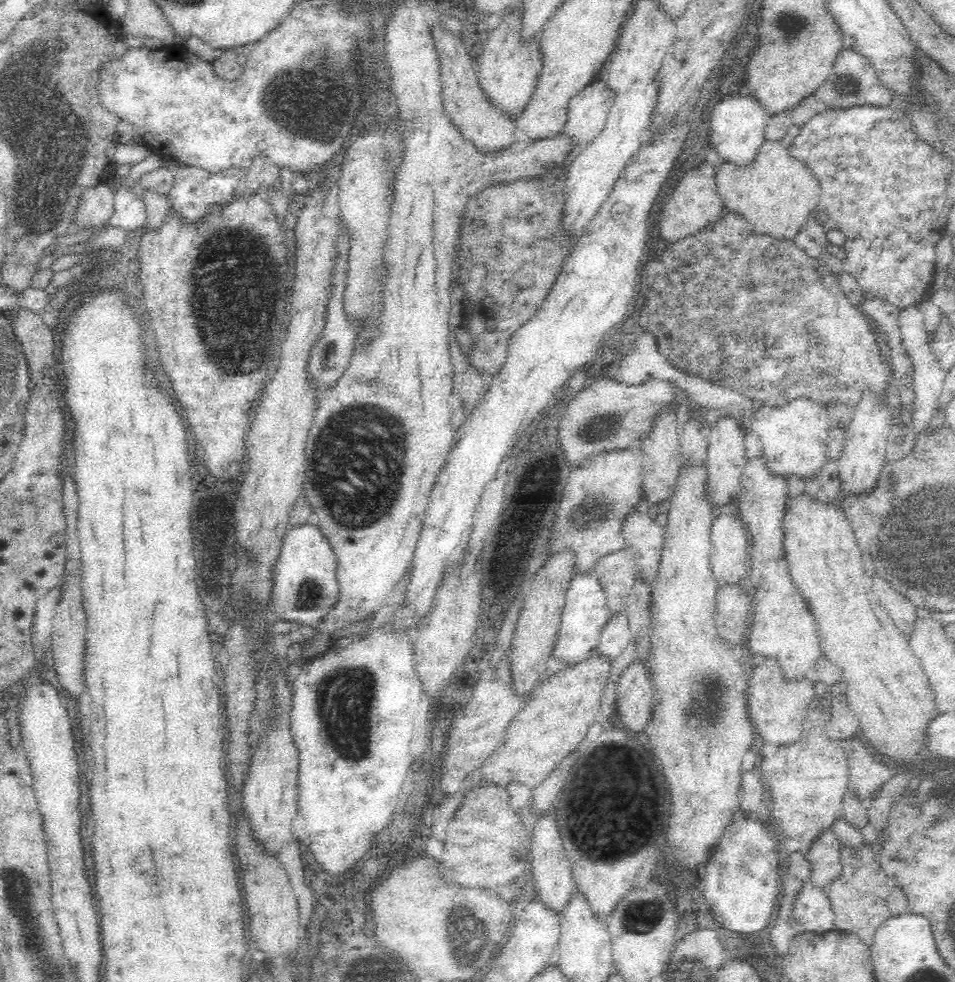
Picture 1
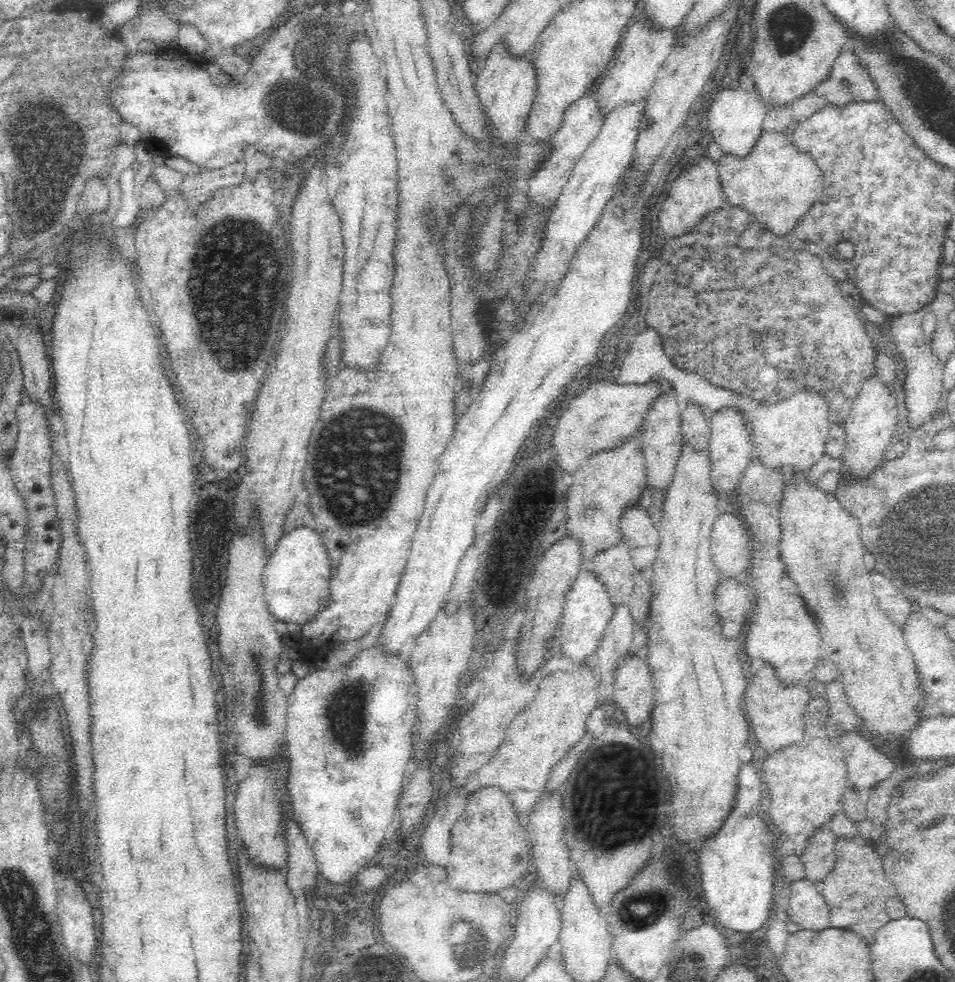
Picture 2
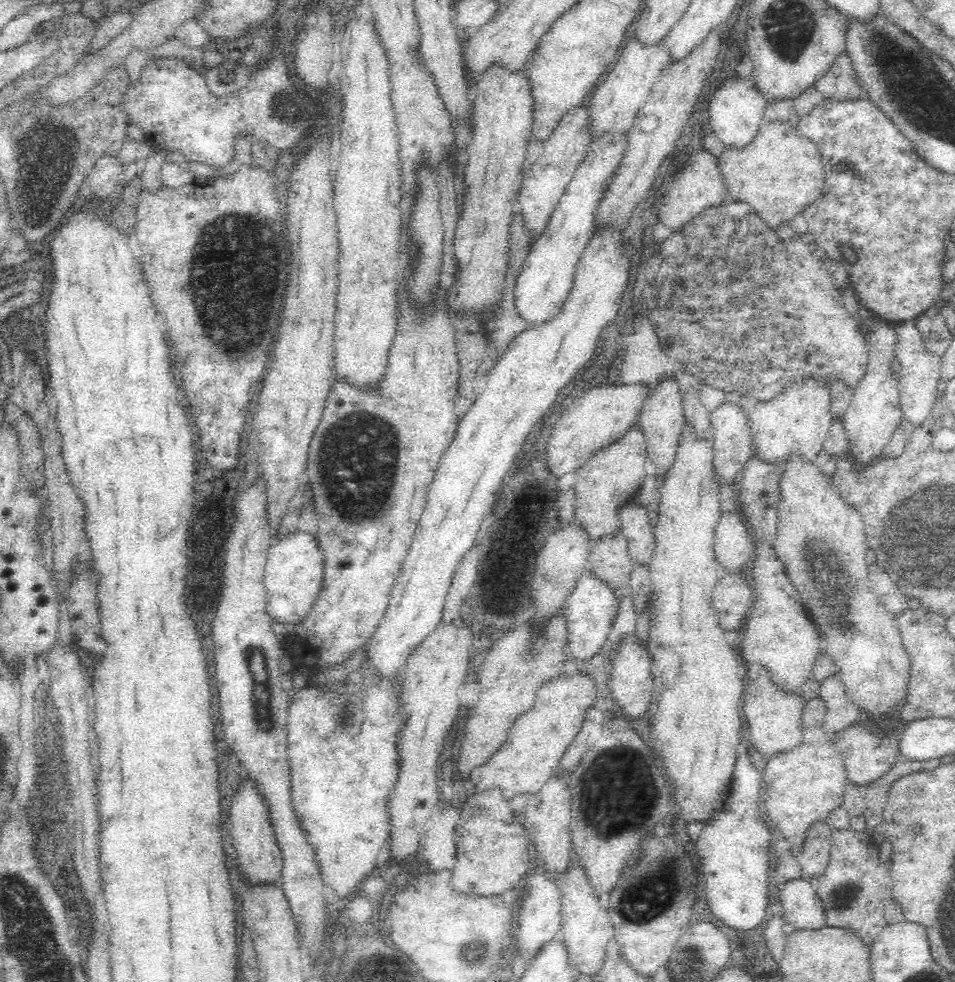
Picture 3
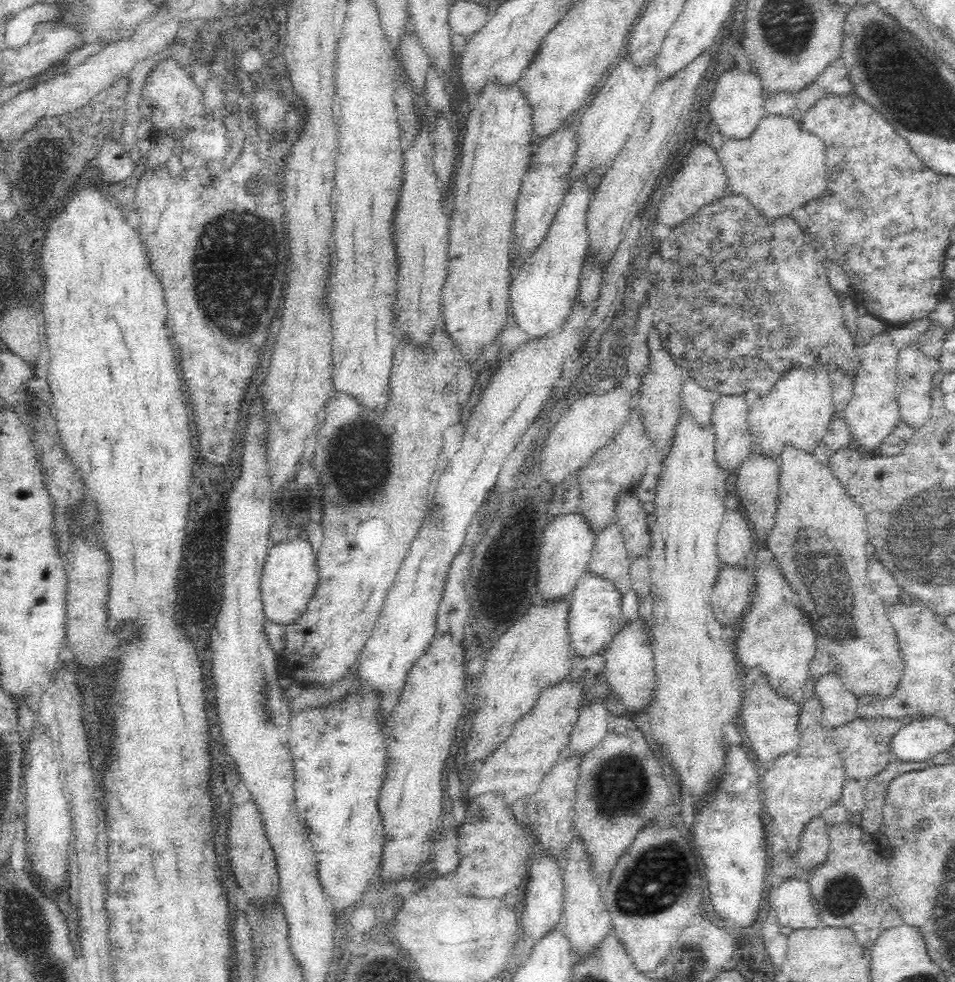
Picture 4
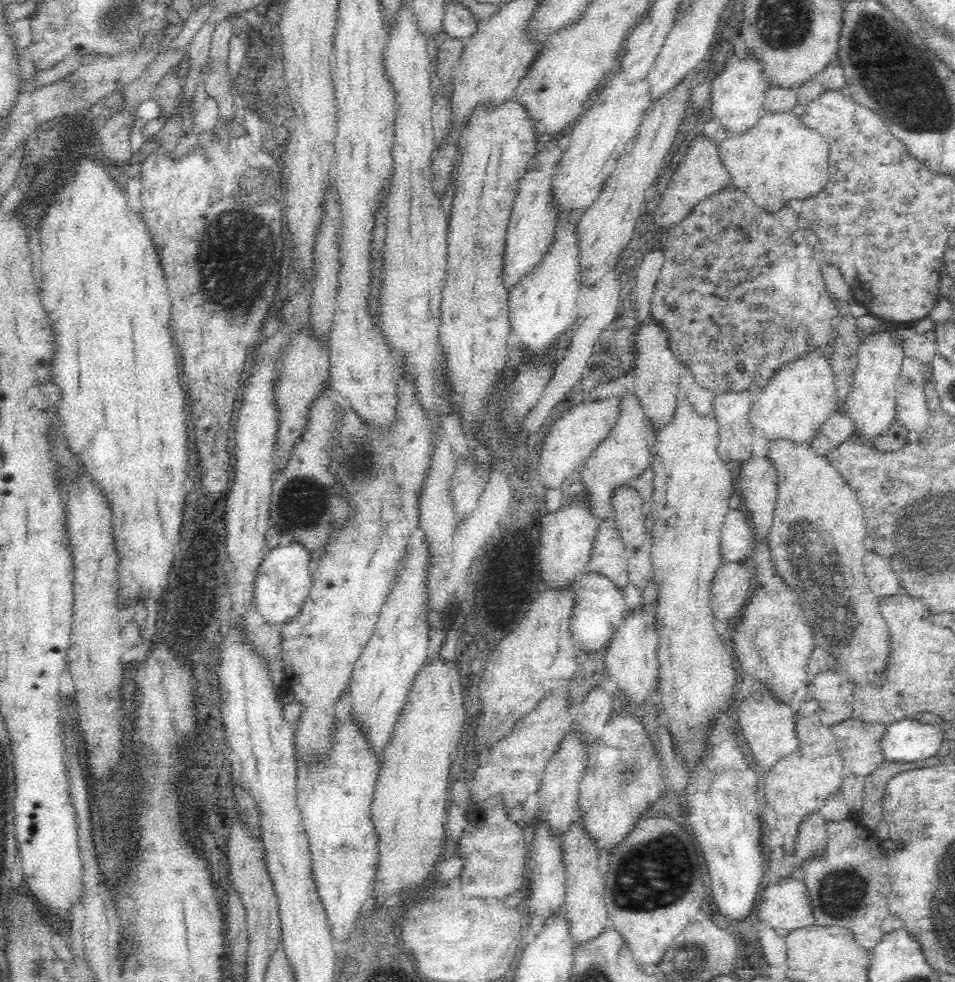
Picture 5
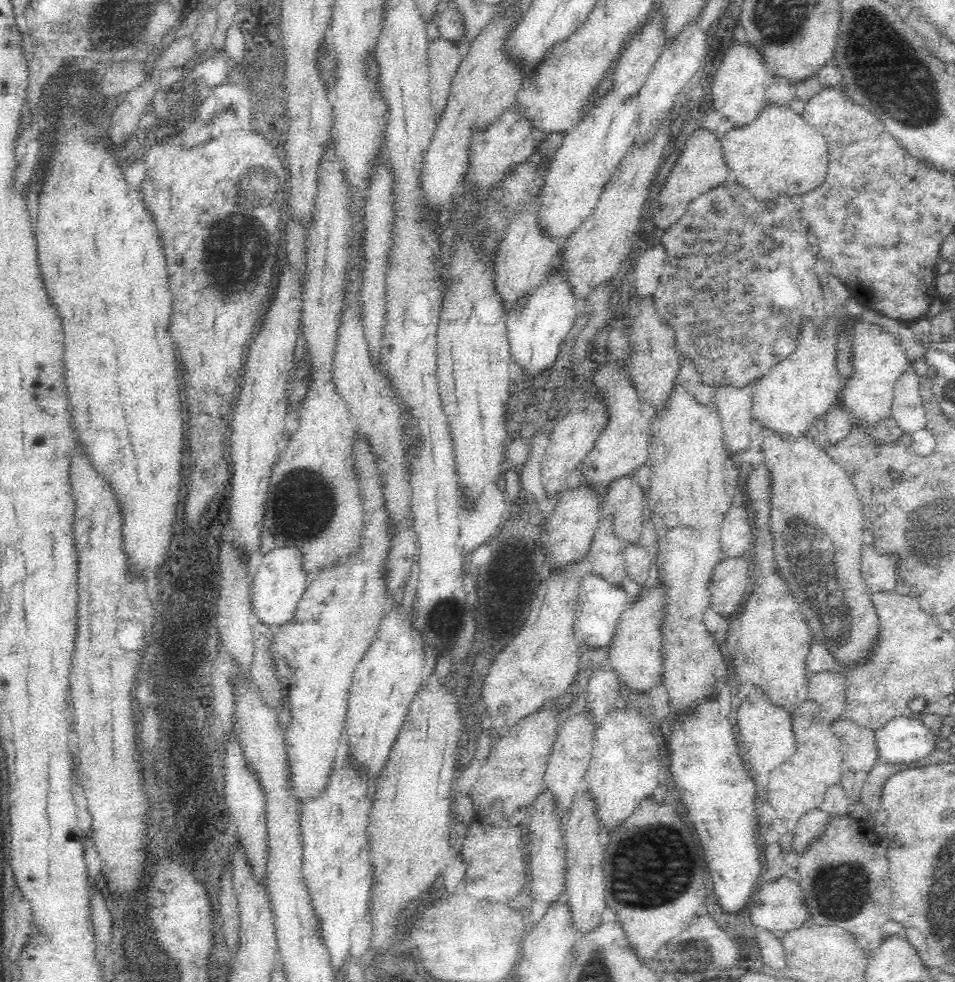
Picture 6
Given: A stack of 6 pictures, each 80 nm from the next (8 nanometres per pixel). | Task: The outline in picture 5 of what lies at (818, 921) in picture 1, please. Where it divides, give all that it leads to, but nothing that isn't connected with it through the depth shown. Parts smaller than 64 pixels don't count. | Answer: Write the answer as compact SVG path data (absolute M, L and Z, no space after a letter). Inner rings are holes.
M782 875L766 883L757 908L758 920L776 929L798 930L816 922L808 887L800 875Z

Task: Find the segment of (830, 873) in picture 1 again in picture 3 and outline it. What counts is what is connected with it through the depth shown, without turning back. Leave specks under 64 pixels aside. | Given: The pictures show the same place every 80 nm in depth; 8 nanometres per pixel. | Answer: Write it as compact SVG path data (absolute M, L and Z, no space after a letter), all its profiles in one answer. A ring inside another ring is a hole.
M817 822L808 829L802 852L797 856L808 878L820 878L830 866L832 831L825 822Z

